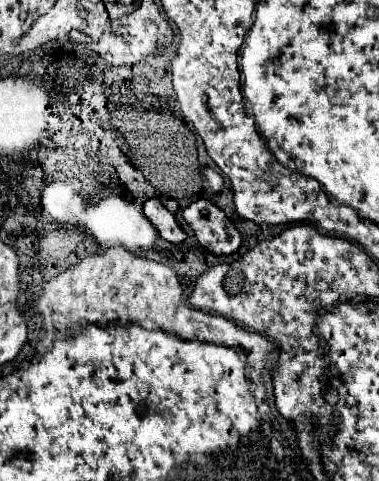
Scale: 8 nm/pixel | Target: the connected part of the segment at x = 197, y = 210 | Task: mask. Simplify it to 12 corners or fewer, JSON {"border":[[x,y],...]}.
{"border":[[209,199],[183,209],[205,251],[231,255],[241,235]]}

